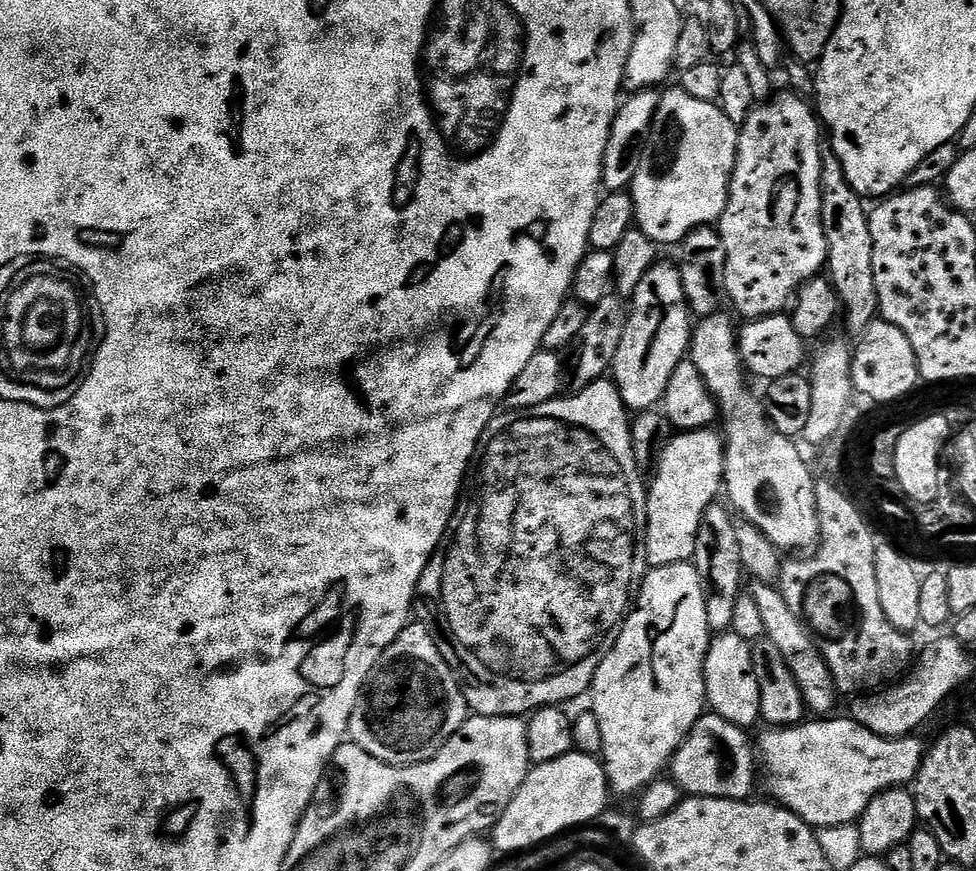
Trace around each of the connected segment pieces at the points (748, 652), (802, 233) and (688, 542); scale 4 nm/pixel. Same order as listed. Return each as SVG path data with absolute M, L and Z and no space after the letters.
M730 630L719 633L708 646L708 657L704 663L704 685L708 695L707 707L715 715L726 718L726 722L745 730L752 730L755 724L761 723L758 678L754 678L752 673L752 644L749 641L738 638L738 634L734 634Z
M777 95L753 107L752 113L739 125L738 156L734 162L726 208L718 221L722 246L726 250L723 295L727 303L728 300L732 303L731 311L737 317L744 316L745 321L781 315L793 303L800 287L807 280L821 275L828 263L820 189L824 169L820 161L822 124L813 105L804 101L807 99L791 95Z
M697 430L681 431L673 435L662 450L656 471L647 485L648 505L644 523L644 558L652 568L661 568L671 564L689 563L694 554L694 542L698 538L698 526L702 514L711 504L717 503L719 494L724 488L724 441L719 431Z

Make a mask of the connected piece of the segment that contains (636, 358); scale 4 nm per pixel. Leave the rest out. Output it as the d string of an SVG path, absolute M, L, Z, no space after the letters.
M657 262L653 268L646 270L642 282L638 282L636 289L630 294L630 315L626 322L626 334L622 334L622 346L618 346L618 354L610 360L610 376L616 389L620 391L625 408L639 414L655 409L663 401L666 386L674 370L688 356L693 327L694 320L690 315L688 300L684 296L679 267L675 263Z

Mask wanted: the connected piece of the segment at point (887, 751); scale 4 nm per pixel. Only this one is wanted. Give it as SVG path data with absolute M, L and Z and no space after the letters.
M812 718L807 722L794 725L793 728L765 727L758 740L758 760L762 772L768 775L768 788L772 791L771 799L785 807L789 812L802 817L808 825L819 828L840 827L843 824L855 825L861 814L870 806L870 802L879 792L887 788L902 788L915 780L920 761L926 751L925 741L915 740L909 734L899 738L879 736L857 720L832 720L833 718Z

